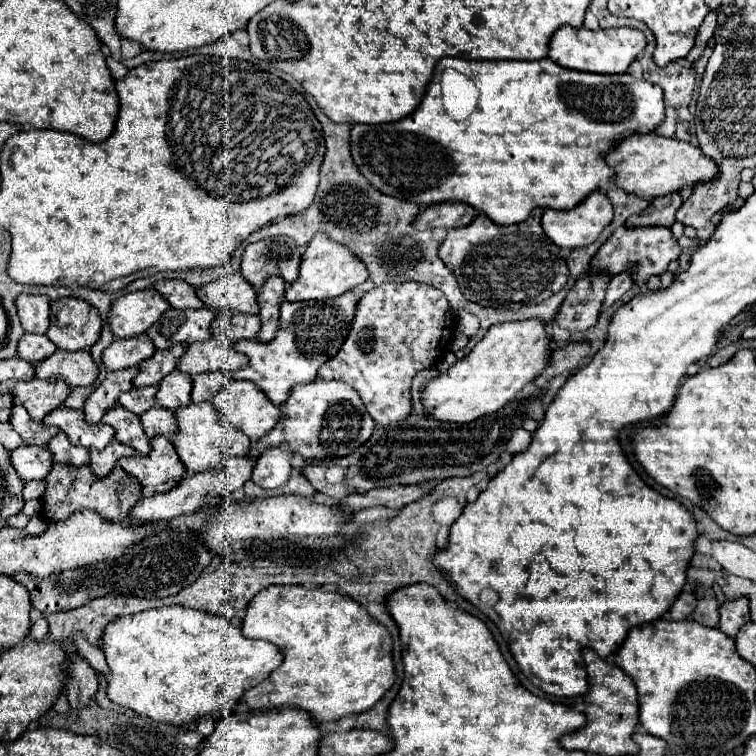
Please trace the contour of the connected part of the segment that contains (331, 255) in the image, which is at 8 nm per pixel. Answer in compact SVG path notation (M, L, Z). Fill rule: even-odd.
M318 231L312 241L306 245L306 251L302 255L300 263L300 275L298 279L288 285L286 299L288 301L308 301L308 299L332 299L338 295L344 295L346 291L354 289L356 285L364 283L368 279L368 269L364 263L348 251L348 247L334 243L326 233Z

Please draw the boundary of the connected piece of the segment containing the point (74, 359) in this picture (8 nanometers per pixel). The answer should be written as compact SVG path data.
M54 351L48 359L36 365L38 379L52 379L58 377L70 387L92 385L98 377L98 367L94 365L88 351Z

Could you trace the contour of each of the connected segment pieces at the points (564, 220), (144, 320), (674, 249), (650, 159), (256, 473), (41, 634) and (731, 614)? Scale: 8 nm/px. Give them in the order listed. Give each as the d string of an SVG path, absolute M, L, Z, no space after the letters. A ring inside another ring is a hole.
M592 191L574 209L568 209L568 211L546 209L542 215L542 229L558 247L568 247L568 249L586 247L598 239L602 229L612 221L612 215L614 215L614 209L612 209L610 199L600 191Z
M134 291L118 297L110 311L110 329L116 337L136 337L144 333L168 309L168 301L156 291Z
M620 227L616 233L602 245L602 249L592 259L590 271L606 271L610 275L618 275L620 271L626 271L632 263L638 263L634 281L644 283L650 275L662 275L668 269L668 263L672 259L678 259L680 247L674 239L672 231L666 227L648 227L648 229L626 229Z
M638 133L622 139L606 153L608 167L614 169L616 187L626 189L642 199L654 199L672 191L680 191L686 185L696 185L700 181L710 181L716 177L718 169L712 159L702 155L702 151L690 143L668 139L656 133Z
M270 447L258 457L252 471L252 481L264 489L276 489L288 481L290 469L290 453L280 447Z
M44 617L34 621L34 625L30 629L30 639L32 641L46 641L48 639L48 621Z
M736 599L736 601L726 601L720 605L720 623L718 629L724 631L728 637L736 637L738 629L750 621L748 613L748 599Z

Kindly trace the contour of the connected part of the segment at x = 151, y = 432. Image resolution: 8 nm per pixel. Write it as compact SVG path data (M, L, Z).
M152 407L140 415L140 423L150 439L156 435L172 437L172 433L176 431L176 419L174 419L174 413L170 409Z

